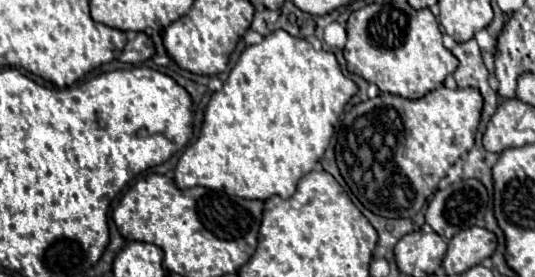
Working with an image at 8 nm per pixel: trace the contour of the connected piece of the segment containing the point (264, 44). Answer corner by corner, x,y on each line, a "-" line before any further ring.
284,30
264,36
260,44
248,46
240,54
224,88
212,94
198,140
184,150
174,168
176,186
180,190
204,186
248,200
268,200
270,196
290,198
298,180
322,158
334,132
334,124
356,90
358,86
342,74
332,52
316,50
304,38
290,36

